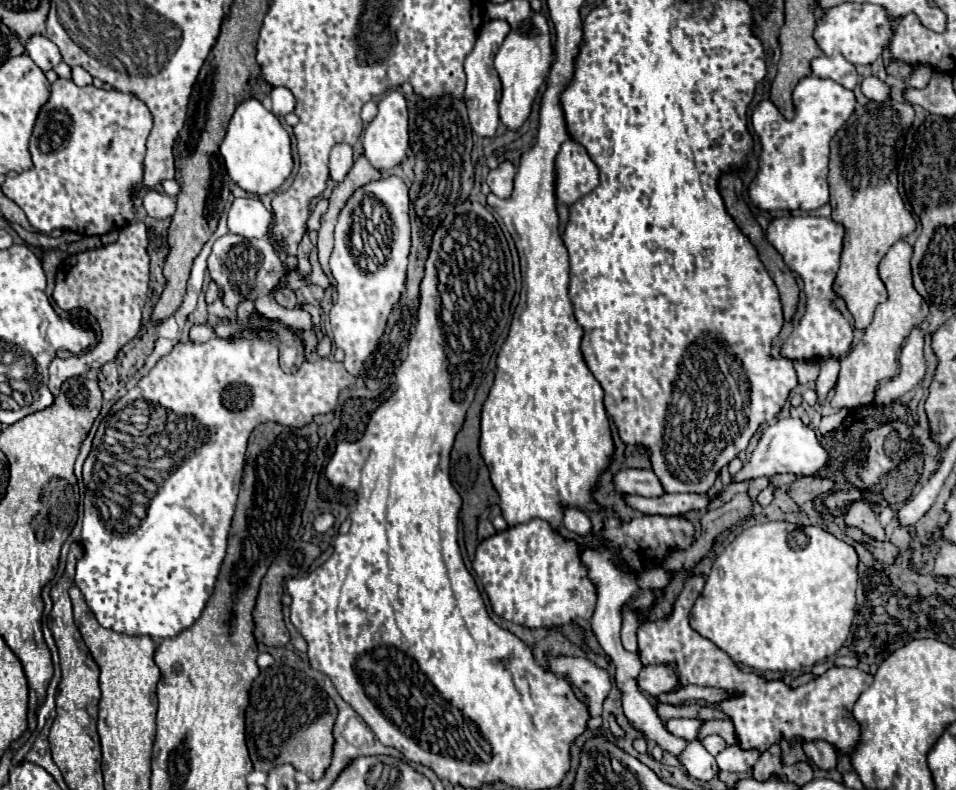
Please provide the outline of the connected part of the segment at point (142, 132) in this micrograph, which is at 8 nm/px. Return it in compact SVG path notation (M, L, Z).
M58 78L52 84L48 102L40 108L30 138L34 166L12 178L6 178L2 192L24 210L30 224L40 232L62 228L84 236L102 236L112 230L120 230L124 224L134 220L132 190L142 180L142 162L150 130L152 114L148 106L134 94L124 94L118 90L104 92L96 86L80 88L72 80Z

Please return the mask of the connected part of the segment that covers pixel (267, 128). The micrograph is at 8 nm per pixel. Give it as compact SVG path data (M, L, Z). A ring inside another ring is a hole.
M254 98L242 102L236 108L228 124L228 132L220 144L220 154L224 158L230 178L242 190L256 196L264 196L278 190L290 176L294 166L290 134L284 130L280 120Z

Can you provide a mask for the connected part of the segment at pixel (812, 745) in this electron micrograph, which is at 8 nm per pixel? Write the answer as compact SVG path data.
M820 740L820 742L808 742L802 748L804 748L808 760L814 766L818 766L820 770L832 770L832 768L836 768L836 752L832 750L830 744Z

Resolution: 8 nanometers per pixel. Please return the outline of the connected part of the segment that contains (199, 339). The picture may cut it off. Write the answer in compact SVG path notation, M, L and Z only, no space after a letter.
M200 324L200 326L190 328L190 342L202 344L202 342L208 342L210 338L212 338L212 330L208 324Z

